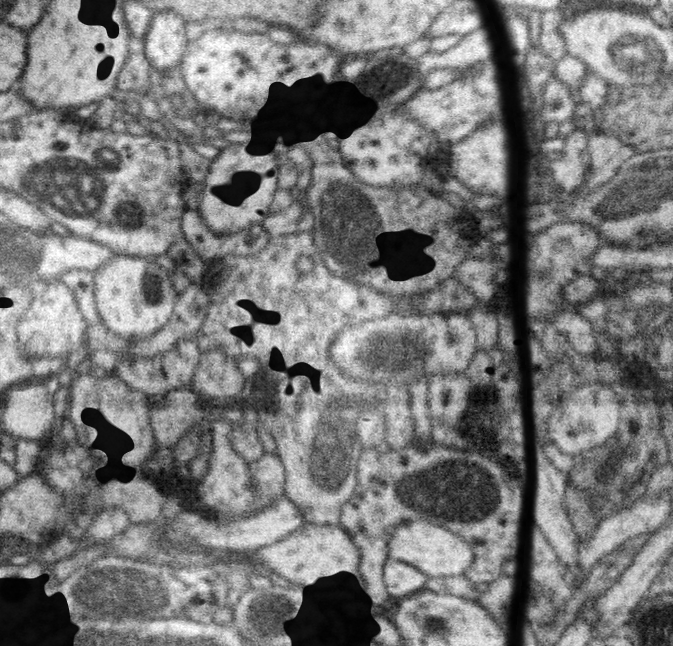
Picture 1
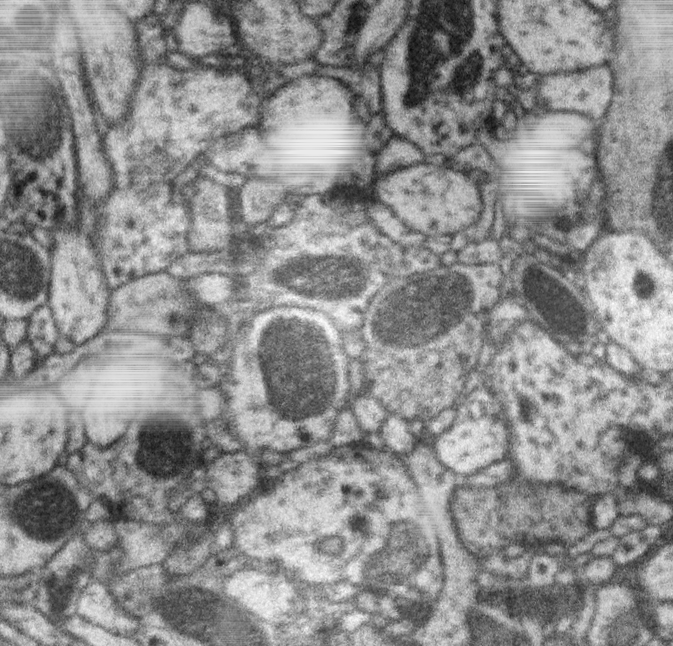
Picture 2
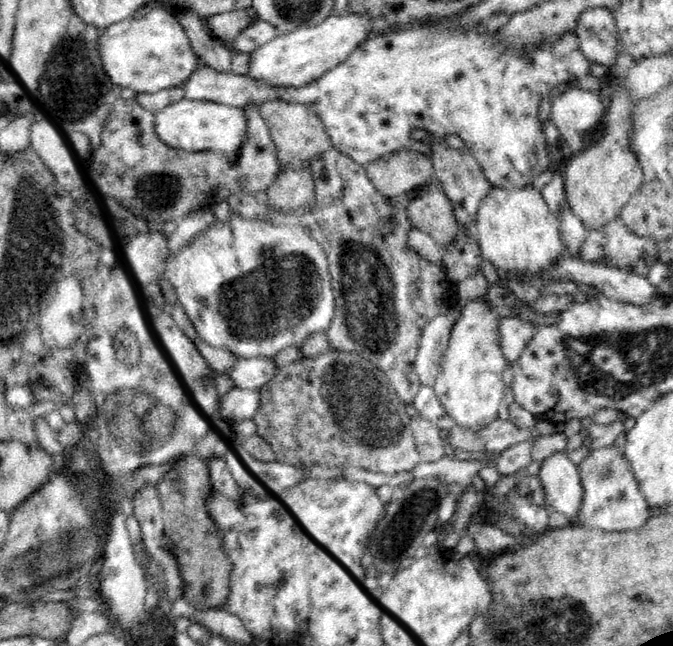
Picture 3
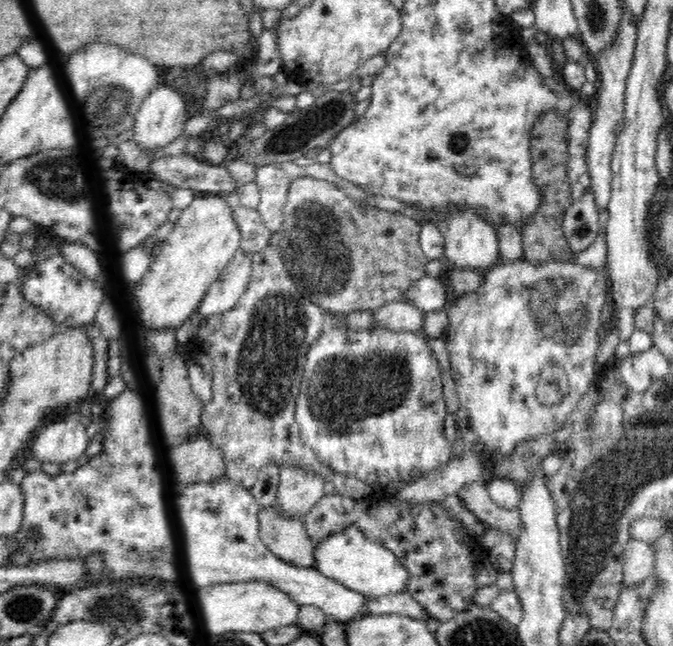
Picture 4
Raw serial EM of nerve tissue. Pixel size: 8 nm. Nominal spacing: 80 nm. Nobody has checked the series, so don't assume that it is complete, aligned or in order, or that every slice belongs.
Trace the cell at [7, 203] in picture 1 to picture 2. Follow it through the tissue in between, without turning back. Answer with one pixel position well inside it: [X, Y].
[385, 16]

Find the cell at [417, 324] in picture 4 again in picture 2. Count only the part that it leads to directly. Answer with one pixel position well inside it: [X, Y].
[369, 415]

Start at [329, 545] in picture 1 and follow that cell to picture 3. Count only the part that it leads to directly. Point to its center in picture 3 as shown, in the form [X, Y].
[295, 58]

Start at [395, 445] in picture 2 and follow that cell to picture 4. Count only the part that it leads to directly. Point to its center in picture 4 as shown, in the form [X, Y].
[429, 294]

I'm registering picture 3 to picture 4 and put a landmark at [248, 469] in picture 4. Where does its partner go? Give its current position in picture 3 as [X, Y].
[346, 174]

